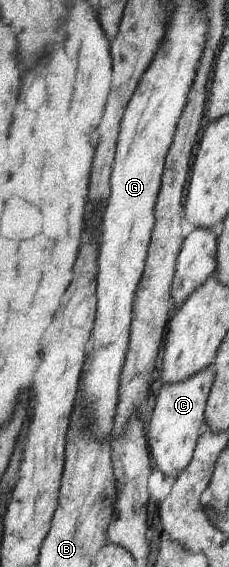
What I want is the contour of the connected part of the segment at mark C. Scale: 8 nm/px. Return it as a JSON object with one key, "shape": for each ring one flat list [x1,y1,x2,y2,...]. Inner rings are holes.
{"shape":[[211,366,200,370,198,374,182,380,182,382,176,382,176,384,163,384,160,387,158,395,151,399,154,407,151,411,150,421,148,422,148,446,150,447,152,467,158,469,164,477,176,478,190,462,195,448,195,442,198,440,198,436,203,431,204,426,204,408,207,400,207,396,210,390,210,386,213,380,213,371]]}

